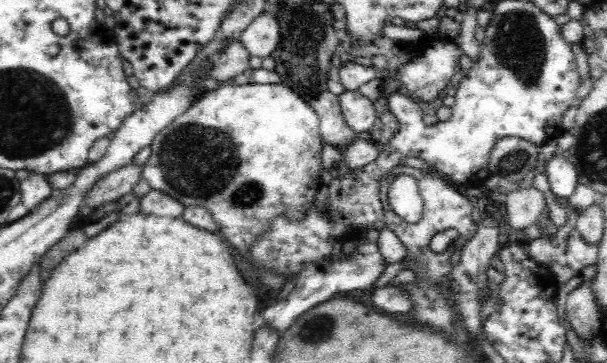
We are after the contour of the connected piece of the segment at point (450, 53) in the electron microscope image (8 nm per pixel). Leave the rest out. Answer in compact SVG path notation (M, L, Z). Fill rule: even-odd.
M434 40L422 56L402 64L397 71L406 93L433 102L452 78L462 53L454 41Z

